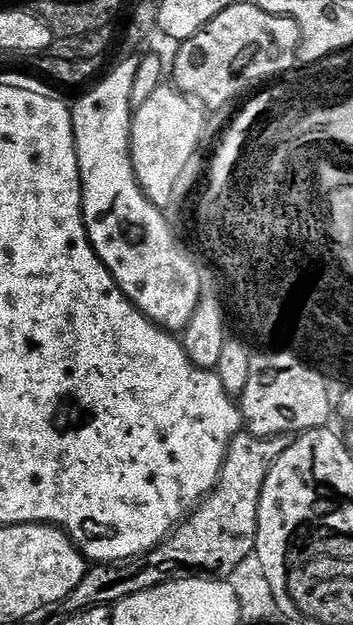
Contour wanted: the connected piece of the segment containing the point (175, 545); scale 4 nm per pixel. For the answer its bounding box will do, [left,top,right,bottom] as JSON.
[71,432,293,607]

